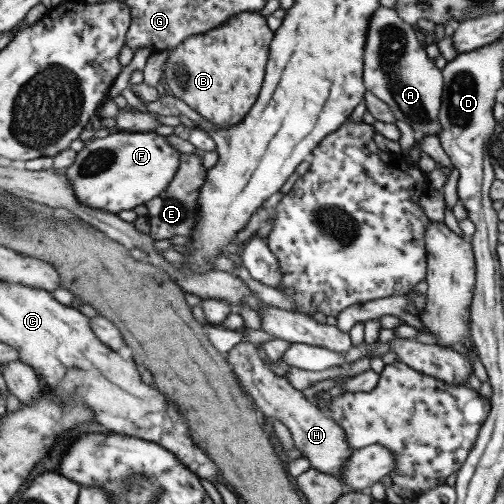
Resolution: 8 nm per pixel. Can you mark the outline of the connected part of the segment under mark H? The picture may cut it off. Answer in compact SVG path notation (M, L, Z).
M242 341L226 352L225 358L232 365L243 391L255 402L265 418L280 420L291 432L294 444L302 457L308 458L311 468L330 474L336 478L342 476L342 470L352 456L355 448L348 443L346 433L340 424L334 422L322 409L316 407L310 394L295 390L286 377L276 375L269 366L260 359L254 343Z

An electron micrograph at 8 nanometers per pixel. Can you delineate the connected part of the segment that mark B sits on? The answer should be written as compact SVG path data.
M244 11L230 17L226 23L200 34L184 39L175 49L168 51L168 59L162 69L161 80L170 88L172 96L183 100L192 110L212 122L217 128L239 124L252 108L262 88L268 50L274 38L274 31L267 25L266 17Z

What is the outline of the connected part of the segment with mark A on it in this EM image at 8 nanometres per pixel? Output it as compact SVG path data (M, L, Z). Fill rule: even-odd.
M382 5L372 13L364 43L363 81L366 91L384 101L395 120L412 128L418 140L422 134L442 133L439 115L443 94L443 74L426 54L412 25L398 16L394 8Z

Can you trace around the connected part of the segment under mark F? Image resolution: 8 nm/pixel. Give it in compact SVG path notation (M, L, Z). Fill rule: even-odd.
M117 132L86 142L77 152L74 164L65 168L64 172L80 204L117 214L160 196L176 175L180 154L167 144L165 137L156 132Z

